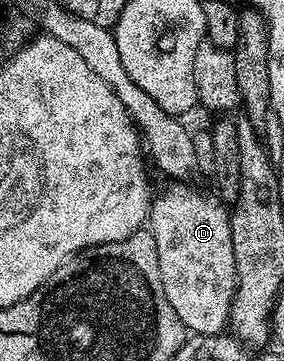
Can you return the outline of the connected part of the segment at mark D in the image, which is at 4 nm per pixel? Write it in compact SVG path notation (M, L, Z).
M174 180L169 183L171 186L163 192L162 198L155 197L150 203L148 215L148 229L150 235L156 240L156 256L160 264L160 280L164 284L164 296L168 296L168 304L172 304L172 312L180 316L180 320L186 325L190 334L221 334L227 329L230 321L230 309L234 299L234 289L236 288L236 256L232 256L232 228L230 227L230 210L217 197L209 198L206 194L201 194L191 183L186 180Z

